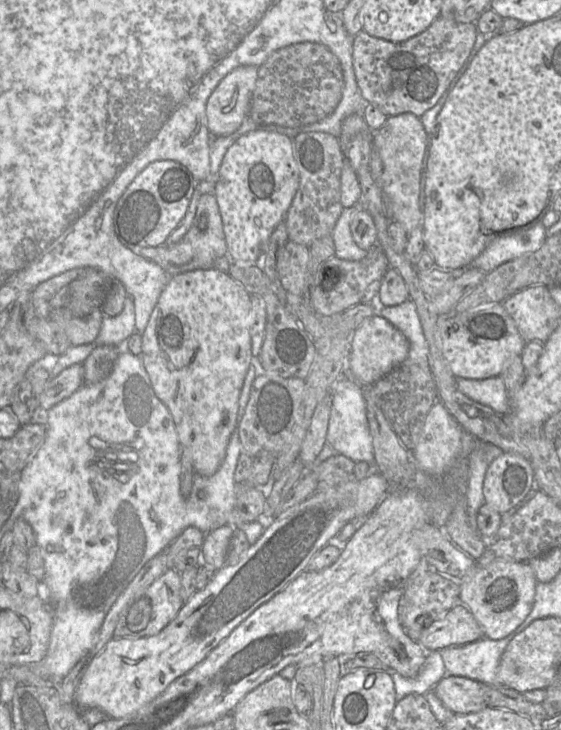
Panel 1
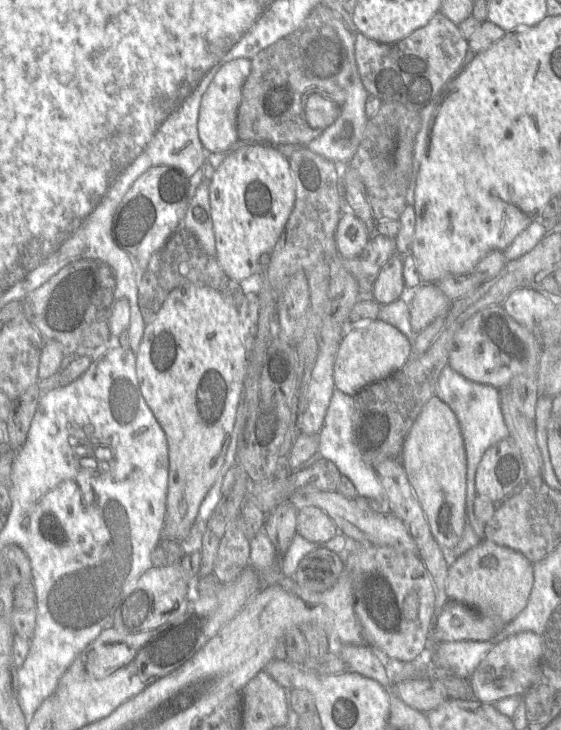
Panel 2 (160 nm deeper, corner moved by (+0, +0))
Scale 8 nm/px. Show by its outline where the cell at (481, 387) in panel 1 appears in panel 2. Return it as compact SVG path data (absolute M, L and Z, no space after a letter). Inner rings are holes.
M447 365L439 376L435 395L451 408L460 425L467 463L466 519L478 538L483 540L485 525L479 522L474 514L474 500L478 495L476 492L476 471L484 453L494 444L509 438L509 431L500 404L500 390L491 385L469 380Z

